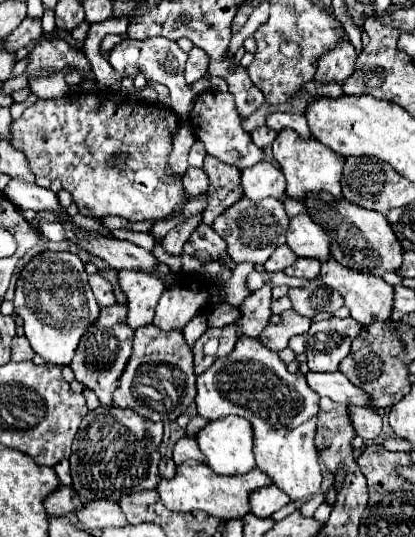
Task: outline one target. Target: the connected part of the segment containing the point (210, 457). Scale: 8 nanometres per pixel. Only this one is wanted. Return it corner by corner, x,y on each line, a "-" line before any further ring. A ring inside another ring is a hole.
223,417
217,421
209,421
197,435
195,435
199,449
207,457
207,463
211,465
213,471
221,475
241,475
247,473
255,467
255,457
253,457
253,431
251,423
245,421
243,417

